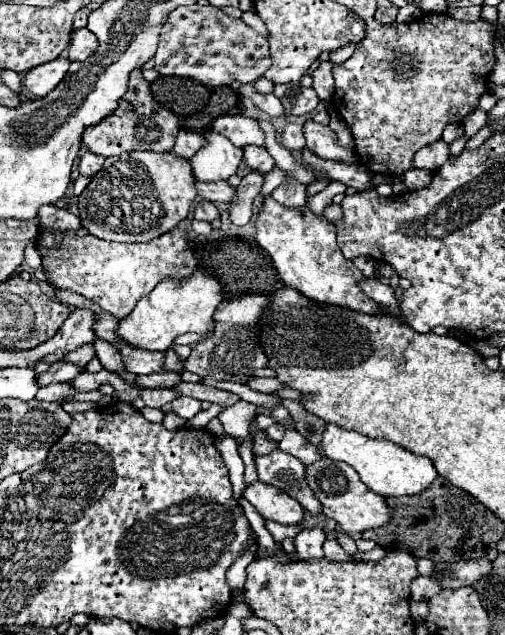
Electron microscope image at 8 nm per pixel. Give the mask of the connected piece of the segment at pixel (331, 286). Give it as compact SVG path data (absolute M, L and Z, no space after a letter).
M265 196L255 218L255 230L257 244L273 258L275 268L287 286L297 288L315 302L327 302L365 314L379 314L377 304L357 286L357 280L365 276L353 266L351 260L345 260L335 242L335 226L325 216L313 214L307 206L285 208L271 196Z

